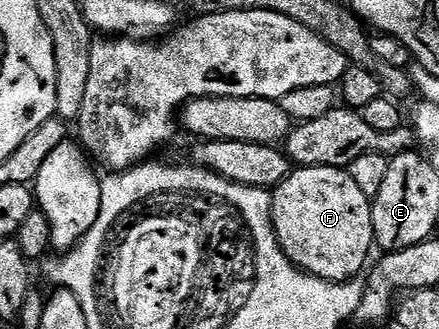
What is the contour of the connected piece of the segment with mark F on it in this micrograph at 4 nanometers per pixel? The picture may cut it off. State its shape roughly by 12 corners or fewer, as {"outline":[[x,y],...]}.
{"outline":[[298,167],[272,189],[294,266],[366,271],[373,205],[346,169]]}

